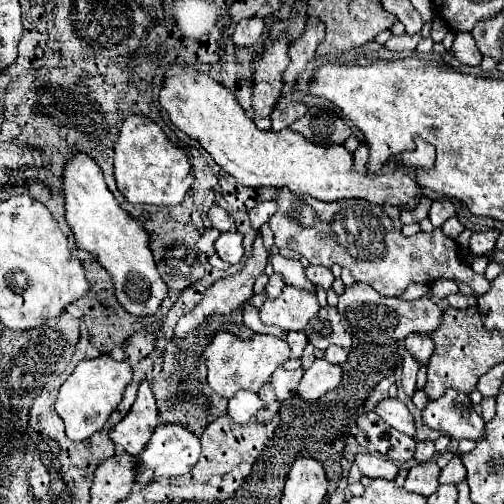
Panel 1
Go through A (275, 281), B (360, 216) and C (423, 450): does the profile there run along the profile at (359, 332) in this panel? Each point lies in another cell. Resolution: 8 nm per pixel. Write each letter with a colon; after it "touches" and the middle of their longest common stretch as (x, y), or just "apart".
A: apart
B: touches (376, 290)
C: apart

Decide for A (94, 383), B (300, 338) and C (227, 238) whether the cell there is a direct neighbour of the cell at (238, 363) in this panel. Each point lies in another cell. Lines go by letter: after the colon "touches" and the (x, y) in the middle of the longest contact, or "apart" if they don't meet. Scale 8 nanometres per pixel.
A: apart
B: touches (289, 347)
C: apart

